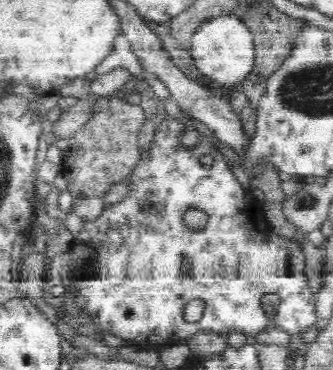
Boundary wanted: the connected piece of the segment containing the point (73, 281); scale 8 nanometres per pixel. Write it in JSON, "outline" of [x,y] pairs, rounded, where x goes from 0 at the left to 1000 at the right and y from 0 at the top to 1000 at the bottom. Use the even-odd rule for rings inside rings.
{"outline":[[[547,297],[562,314],[571,316],[571,327],[547,327],[547,322],[529,322],[529,316],[511,316],[502,311],[498,322],[474,338],[468,359],[462,359],[462,376],[450,386],[450,397],[438,403],[420,403],[420,419],[411,441],[393,454],[387,473],[366,484],[366,492],[384,495],[384,532],[372,532],[366,543],[348,543],[312,565],[288,592],[270,597],[270,592],[249,589],[246,616],[240,619],[240,635],[219,646],[207,668],[168,684],[168,689],[150,689],[135,695],[135,727],[138,746],[132,751],[132,773],[138,778],[156,773],[174,773],[189,778],[186,797],[144,797],[132,795],[120,808],[144,824],[156,824],[171,835],[174,846],[186,851],[195,846],[189,808],[195,797],[222,797],[222,824],[234,830],[234,841],[249,841],[276,862],[282,884],[303,884],[303,889],[330,905],[348,908],[348,914],[366,919],[366,932],[384,938],[402,949],[420,943],[438,943],[438,949],[480,949],[489,941],[502,941],[529,930],[553,924],[553,916],[583,905],[583,900],[607,897],[610,892],[631,892],[637,900],[664,908],[682,908],[694,895],[718,895],[736,905],[769,908],[787,889],[805,878],[811,862],[799,854],[799,841],[787,832],[787,803],[793,797],[835,797],[841,803],[841,822],[826,851],[826,873],[841,884],[850,884],[856,895],[871,903],[907,903],[925,884],[934,884],[949,873],[949,800],[946,792],[931,784],[925,773],[925,754],[913,741],[913,711],[919,711],[919,695],[913,692],[913,673],[907,662],[895,657],[895,649],[835,632],[826,627],[826,614],[802,595],[802,586],[787,581],[790,546],[778,543],[772,532],[754,527],[751,511],[739,514],[721,497],[721,489],[700,473],[697,443],[685,438],[670,411],[652,400],[649,392],[631,381],[613,376],[607,384],[568,397],[547,397],[547,365],[559,359],[565,338],[571,332],[589,332],[583,314],[571,314],[571,303]],[[610,419],[634,419],[643,427],[643,441],[634,451],[613,451],[601,430]],[[571,565],[595,565],[607,576],[625,581],[625,603],[613,619],[571,619],[553,608],[553,581],[559,570]],[[574,808],[607,808],[613,814],[613,838],[607,857],[598,868],[565,870],[553,865],[553,830]]]}

